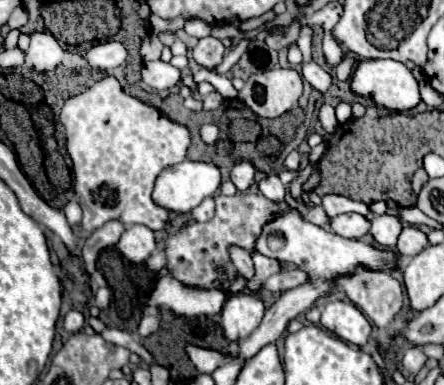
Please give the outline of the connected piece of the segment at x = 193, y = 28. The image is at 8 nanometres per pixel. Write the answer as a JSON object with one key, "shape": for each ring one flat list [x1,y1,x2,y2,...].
{"shape":[[187,20,185,22,185,32,189,36,203,38,203,36,209,36,211,34,211,28,207,28,207,24,203,24,203,20]]}

